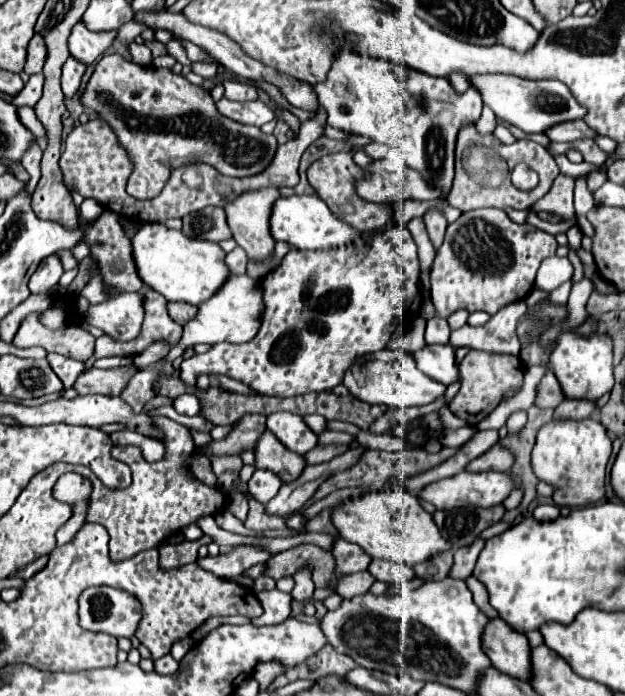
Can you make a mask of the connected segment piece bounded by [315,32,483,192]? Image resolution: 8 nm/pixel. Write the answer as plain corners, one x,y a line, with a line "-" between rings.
333,32
331,36
335,38
333,64
327,80
315,84
315,92
329,114
329,124
399,150
409,168
419,170
431,186
441,186
447,192
453,182
457,132
465,124
475,124
481,116
479,92
469,88
465,94
455,94
445,78
433,78
403,64
359,54
345,36

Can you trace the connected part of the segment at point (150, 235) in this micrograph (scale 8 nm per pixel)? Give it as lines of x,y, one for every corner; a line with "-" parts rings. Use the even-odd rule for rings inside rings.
145,224
131,238
131,246
137,276
141,276
147,288
153,288
171,302
187,302
197,306
211,298
231,274
223,262
225,252
215,242
193,240
181,230
171,230
163,224

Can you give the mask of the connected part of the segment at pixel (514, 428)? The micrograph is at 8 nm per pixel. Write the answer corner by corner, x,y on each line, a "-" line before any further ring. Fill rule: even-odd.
522,410
511,414
509,420
507,420
507,430
509,430
509,434
519,434
519,432
525,428
525,422
527,422
526,411

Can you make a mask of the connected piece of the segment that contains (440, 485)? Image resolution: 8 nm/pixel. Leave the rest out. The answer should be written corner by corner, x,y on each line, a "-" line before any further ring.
459,472
451,478
433,482
429,486
423,488
423,492
419,492
419,500
431,502
437,510
453,510
453,508
465,508
465,506
473,506
473,508
491,508
501,504
509,492
513,488
513,480
509,478
509,474
503,472

